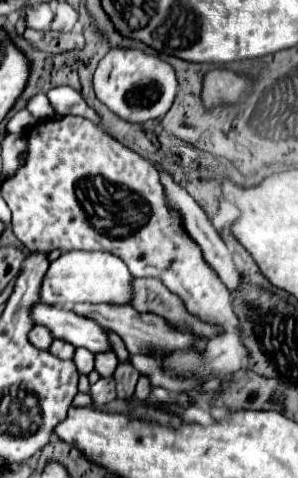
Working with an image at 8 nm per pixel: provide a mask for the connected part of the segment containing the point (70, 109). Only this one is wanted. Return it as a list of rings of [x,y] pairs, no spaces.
[[[54,87],[46,93],[46,97],[52,109],[56,111],[56,115],[82,115],[82,117],[94,119],[94,123],[100,125],[100,117],[96,115],[94,109],[86,105],[86,101],[82,99],[82,95],[78,95],[78,91],[70,87]]]

